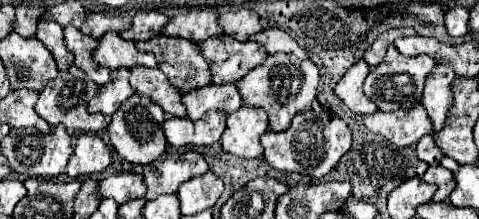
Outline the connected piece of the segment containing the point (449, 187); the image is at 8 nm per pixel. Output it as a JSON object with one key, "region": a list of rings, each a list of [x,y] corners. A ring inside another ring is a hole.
{"region":[[[430,166],[426,170],[426,174],[422,176],[422,180],[428,182],[428,184],[436,184],[438,186],[438,190],[432,196],[432,202],[446,200],[450,196],[450,192],[454,190],[454,186],[456,186],[456,180],[454,180],[452,172],[446,170],[444,166]]]}

